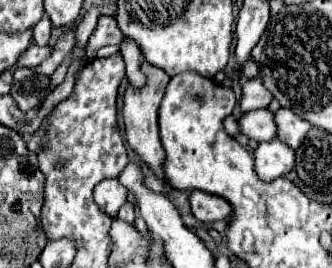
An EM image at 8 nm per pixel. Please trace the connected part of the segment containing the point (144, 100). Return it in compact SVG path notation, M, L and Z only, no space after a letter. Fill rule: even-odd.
M142 62L140 70L146 74L146 84L142 88L134 88L132 84L126 86L124 98L122 98L122 116L124 116L124 130L126 130L126 140L130 148L140 156L142 162L146 162L158 178L162 178L162 162L164 162L164 148L158 138L158 108L166 92L166 84L170 76L162 72L160 68Z

